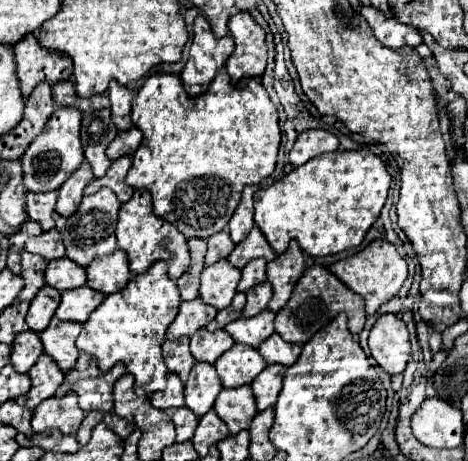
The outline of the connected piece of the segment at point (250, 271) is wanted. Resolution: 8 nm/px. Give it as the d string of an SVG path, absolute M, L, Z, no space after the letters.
M253 259L251 263L247 263L243 269L241 269L241 281L239 281L239 285L237 285L237 291L247 291L247 289L251 289L253 285L257 285L257 283L263 283L265 279L267 279L267 275L265 275L265 265L267 265L267 261L265 259Z

